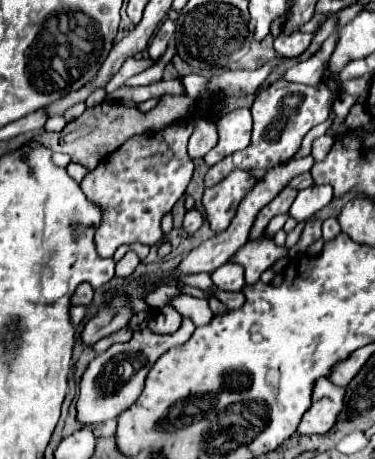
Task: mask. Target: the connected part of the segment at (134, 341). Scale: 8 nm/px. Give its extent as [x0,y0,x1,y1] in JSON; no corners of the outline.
[78,317,196,425]

